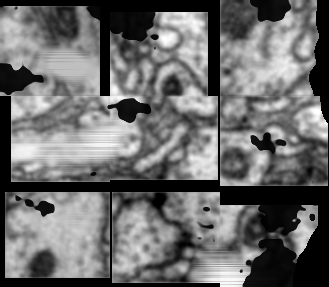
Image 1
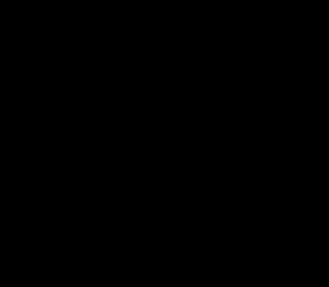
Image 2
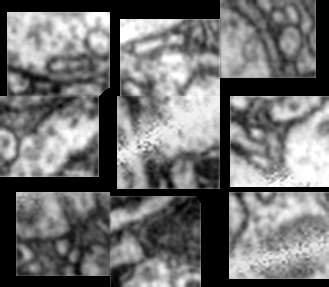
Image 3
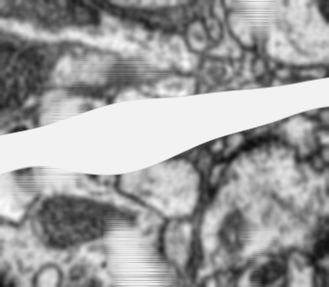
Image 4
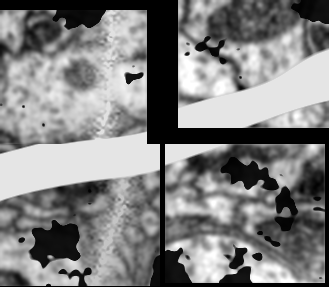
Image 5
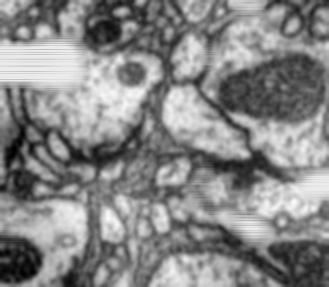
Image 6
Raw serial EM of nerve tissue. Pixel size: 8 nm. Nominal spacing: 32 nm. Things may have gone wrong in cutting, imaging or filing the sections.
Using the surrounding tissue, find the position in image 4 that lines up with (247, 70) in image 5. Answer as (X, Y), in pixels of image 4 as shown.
(106, 183)

